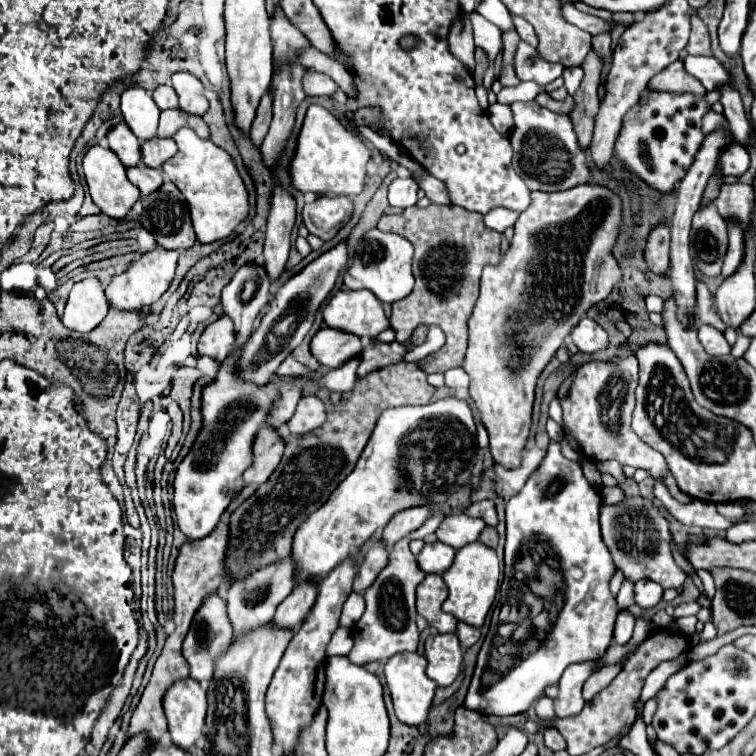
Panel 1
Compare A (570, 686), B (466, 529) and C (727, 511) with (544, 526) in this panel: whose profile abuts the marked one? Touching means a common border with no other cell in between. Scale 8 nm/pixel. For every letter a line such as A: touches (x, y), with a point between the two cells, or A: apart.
A: touches (574, 663)
B: apart
C: apart

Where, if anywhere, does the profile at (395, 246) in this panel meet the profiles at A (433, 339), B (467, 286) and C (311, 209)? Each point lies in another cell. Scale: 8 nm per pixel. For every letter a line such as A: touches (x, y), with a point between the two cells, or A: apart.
A: apart
B: touches (412, 260)
C: apart

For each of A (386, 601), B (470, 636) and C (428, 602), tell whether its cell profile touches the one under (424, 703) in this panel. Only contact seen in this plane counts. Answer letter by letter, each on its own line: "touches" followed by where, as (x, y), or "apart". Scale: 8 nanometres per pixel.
A: touches (398, 653)
B: apart
C: apart

